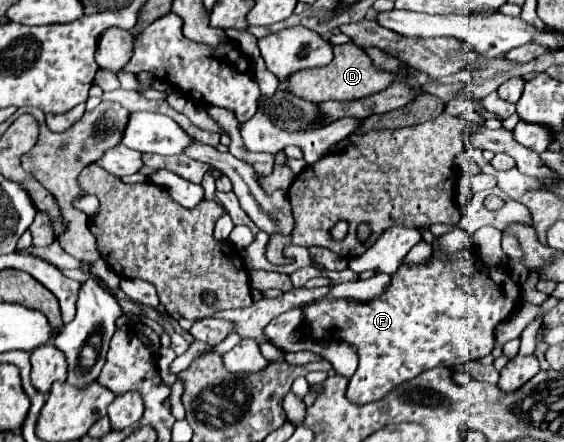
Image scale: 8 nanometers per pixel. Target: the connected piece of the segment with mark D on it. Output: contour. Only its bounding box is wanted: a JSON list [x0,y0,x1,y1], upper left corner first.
[282,42,396,102]

